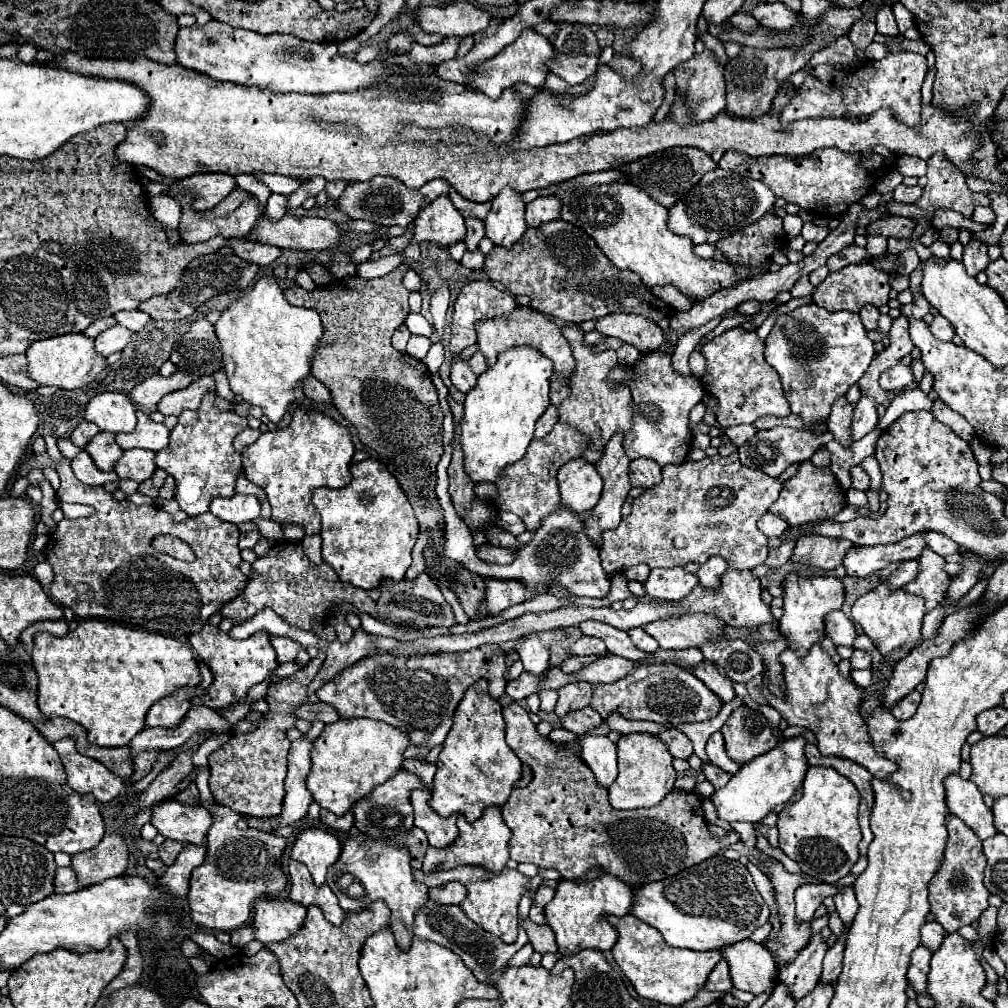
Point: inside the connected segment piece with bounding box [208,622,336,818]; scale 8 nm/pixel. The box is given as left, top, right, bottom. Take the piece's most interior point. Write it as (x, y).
(247, 774)

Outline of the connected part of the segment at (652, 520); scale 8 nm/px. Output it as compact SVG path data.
M736 452L728 458L710 456L700 462L686 460L682 464L664 466L662 482L656 484L656 488L646 488L638 498L634 498L632 512L622 518L620 526L612 532L604 532L604 548L600 548L602 568L612 576L636 564L646 564L650 568L672 568L686 566L688 562L704 564L712 556L722 556L728 566L736 570L752 570L758 564L764 564L768 556L768 538L758 530L756 522L778 498L780 488L782 482L778 478L770 478L764 472L742 466Z

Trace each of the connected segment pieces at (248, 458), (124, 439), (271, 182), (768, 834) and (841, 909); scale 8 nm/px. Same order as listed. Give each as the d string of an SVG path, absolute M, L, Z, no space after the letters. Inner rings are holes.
M302 406L292 412L290 426L264 432L254 444L246 446L242 452L242 462L244 476L266 490L272 506L272 520L296 522L304 526L306 534L318 534L320 514L312 504L312 492L318 486L348 486L352 456L354 444L348 428L318 410L308 410Z
M136 412L138 416L138 424L132 432L124 434L116 434L116 442L122 450L132 450L132 448L144 448L144 450L152 450L158 452L162 448L168 446L168 428L164 424L158 424L154 420L150 420L144 412Z
M254 174L254 176L262 180L270 188L270 192L276 192L276 194L290 196L300 186L296 178L288 178L288 176L278 176L278 174Z
M758 823L759 825L755 826L755 834L757 835L760 831L760 834L764 835L767 839L770 845L774 848L779 846L778 842L778 829L776 826L774 827L767 827L765 825L760 825L761 823Z
M842 886L840 888L842 892L838 892L834 896L834 904L836 904L836 910L842 918L844 924L852 924L856 912L858 912L858 900L856 900L856 894L854 894L854 888L852 886Z

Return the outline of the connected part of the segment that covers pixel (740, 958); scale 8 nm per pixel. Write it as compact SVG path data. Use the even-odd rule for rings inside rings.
M744 940L740 944L724 948L722 956L730 966L734 988L750 992L754 996L774 990L778 978L778 966L770 950L764 948L764 944Z

